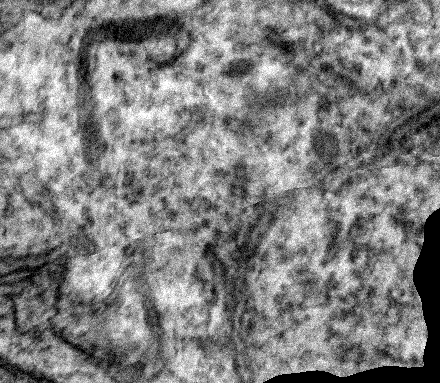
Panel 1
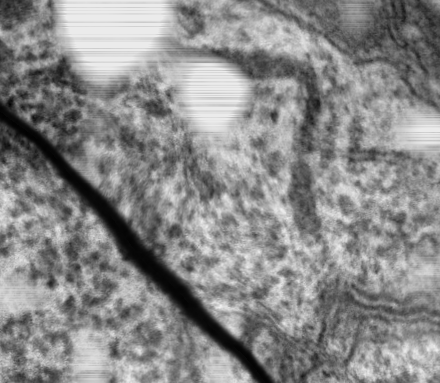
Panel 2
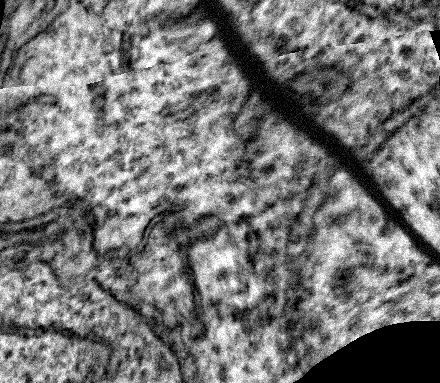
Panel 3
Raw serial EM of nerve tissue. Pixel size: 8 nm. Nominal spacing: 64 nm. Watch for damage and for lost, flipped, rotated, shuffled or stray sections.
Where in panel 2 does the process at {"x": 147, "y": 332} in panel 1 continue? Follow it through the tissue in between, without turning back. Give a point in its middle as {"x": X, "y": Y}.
{"x": 263, "y": 346}

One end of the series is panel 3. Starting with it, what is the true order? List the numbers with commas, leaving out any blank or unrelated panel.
3, 1, 2

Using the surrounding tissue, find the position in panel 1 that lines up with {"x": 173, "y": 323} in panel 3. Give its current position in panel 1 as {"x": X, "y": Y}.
{"x": 133, "y": 364}

